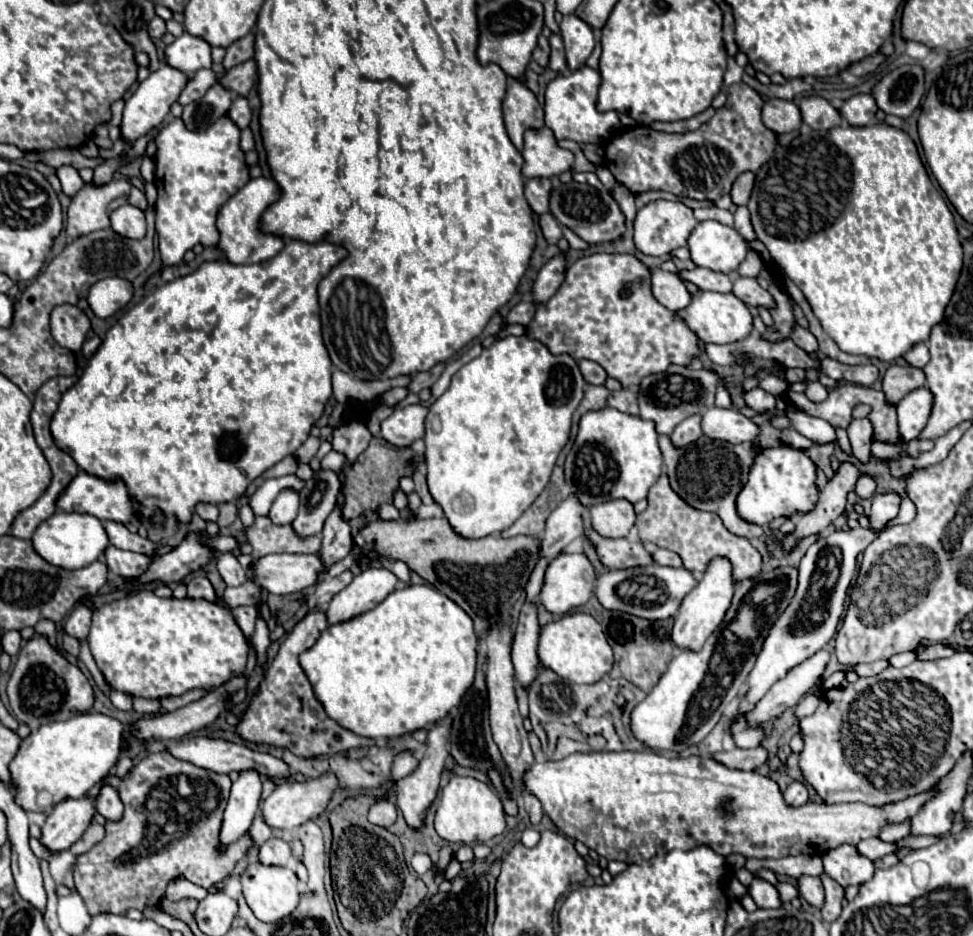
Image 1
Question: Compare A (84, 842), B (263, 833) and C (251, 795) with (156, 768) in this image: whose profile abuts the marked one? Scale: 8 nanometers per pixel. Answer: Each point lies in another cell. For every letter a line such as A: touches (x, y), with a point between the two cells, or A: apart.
A: touches (96, 844)
B: touches (251, 838)
C: touches (222, 823)

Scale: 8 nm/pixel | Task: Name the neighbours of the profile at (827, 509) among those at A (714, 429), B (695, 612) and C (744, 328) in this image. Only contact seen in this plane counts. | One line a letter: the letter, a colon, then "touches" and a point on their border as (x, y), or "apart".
A: apart
B: apart
C: apart

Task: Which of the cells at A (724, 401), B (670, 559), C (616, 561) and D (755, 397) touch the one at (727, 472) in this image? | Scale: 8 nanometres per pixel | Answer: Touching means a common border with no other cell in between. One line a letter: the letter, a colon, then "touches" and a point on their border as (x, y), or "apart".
A: apart
B: apart
C: apart
D: apart

